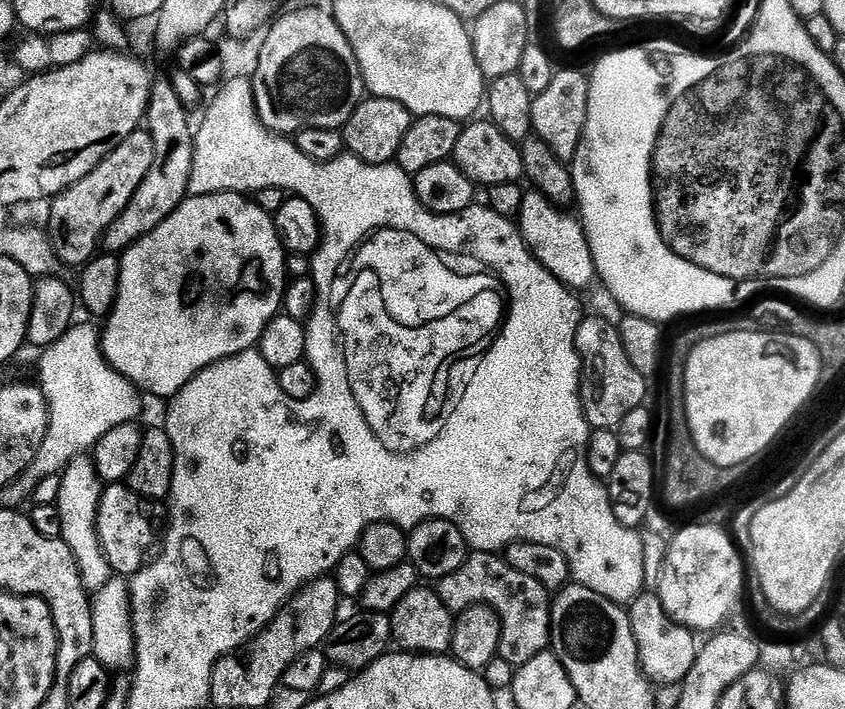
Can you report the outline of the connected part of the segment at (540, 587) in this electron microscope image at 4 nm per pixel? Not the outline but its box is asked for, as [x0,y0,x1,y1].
[438,551,553,666]

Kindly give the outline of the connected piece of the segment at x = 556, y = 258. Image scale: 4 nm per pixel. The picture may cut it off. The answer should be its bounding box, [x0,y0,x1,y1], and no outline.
[518,191,598,290]

